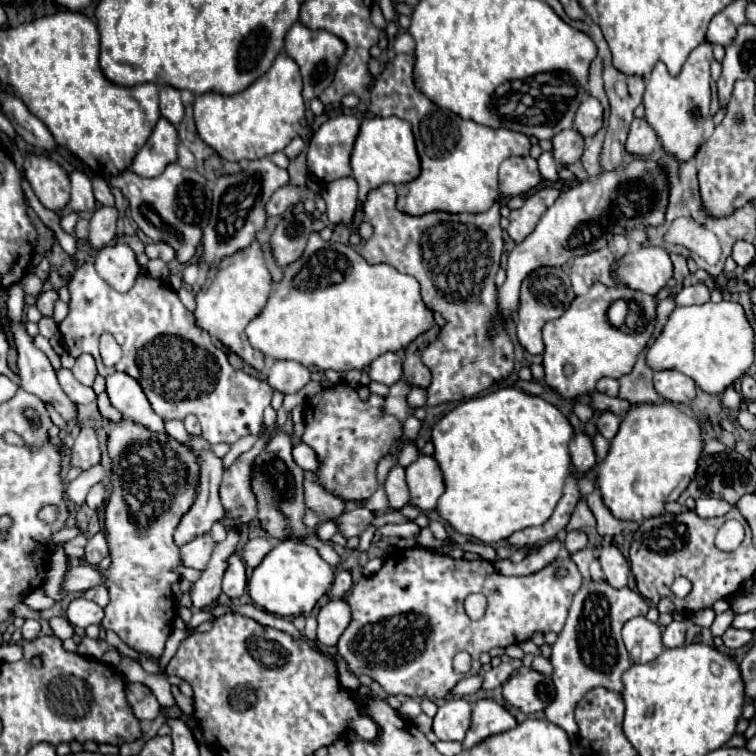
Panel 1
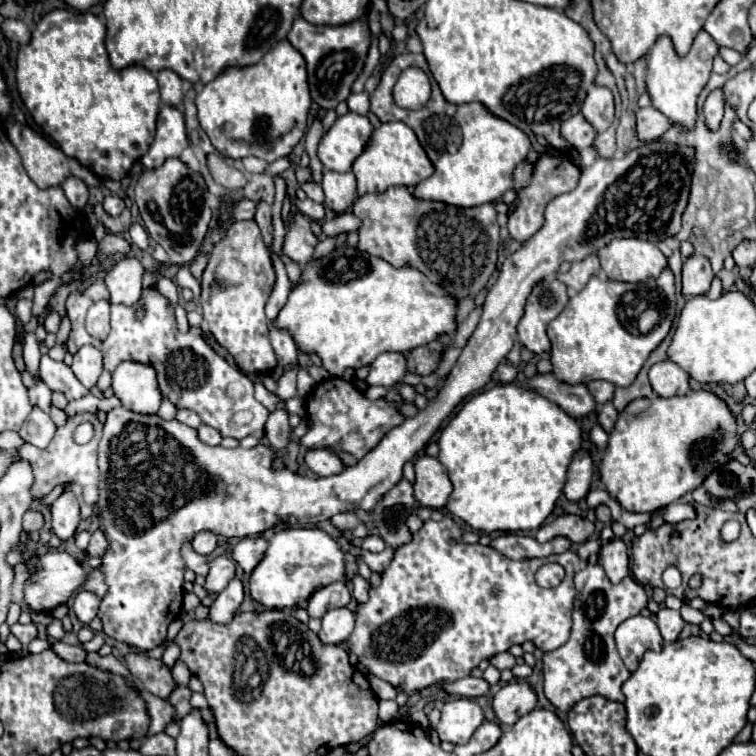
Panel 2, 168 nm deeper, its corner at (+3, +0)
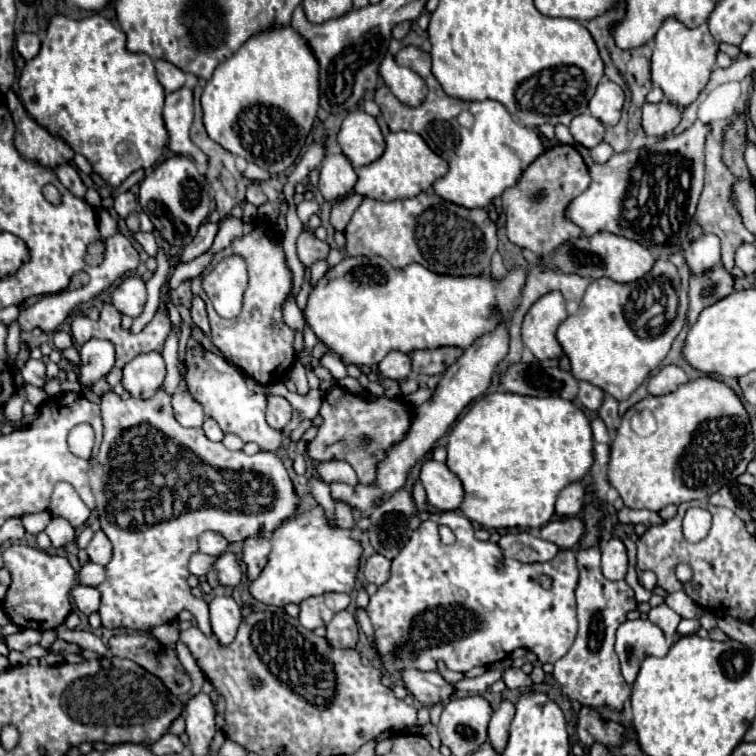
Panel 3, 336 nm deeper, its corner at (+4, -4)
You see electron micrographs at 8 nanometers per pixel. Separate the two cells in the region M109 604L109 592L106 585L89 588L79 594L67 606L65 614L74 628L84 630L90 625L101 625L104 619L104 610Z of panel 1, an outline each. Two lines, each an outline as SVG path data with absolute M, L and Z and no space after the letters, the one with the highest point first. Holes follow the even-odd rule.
M106 585L89 588L89 590L86 590L86 592L79 595L86 598L86 600L96 602L96 604L98 604L98 606L101 606L102 608L105 608L107 604L109 604L109 592Z
M78 595L70 602L65 611L67 620L74 628L84 630L90 625L101 625L104 619L104 610L98 606L96 602L86 600L86 598Z

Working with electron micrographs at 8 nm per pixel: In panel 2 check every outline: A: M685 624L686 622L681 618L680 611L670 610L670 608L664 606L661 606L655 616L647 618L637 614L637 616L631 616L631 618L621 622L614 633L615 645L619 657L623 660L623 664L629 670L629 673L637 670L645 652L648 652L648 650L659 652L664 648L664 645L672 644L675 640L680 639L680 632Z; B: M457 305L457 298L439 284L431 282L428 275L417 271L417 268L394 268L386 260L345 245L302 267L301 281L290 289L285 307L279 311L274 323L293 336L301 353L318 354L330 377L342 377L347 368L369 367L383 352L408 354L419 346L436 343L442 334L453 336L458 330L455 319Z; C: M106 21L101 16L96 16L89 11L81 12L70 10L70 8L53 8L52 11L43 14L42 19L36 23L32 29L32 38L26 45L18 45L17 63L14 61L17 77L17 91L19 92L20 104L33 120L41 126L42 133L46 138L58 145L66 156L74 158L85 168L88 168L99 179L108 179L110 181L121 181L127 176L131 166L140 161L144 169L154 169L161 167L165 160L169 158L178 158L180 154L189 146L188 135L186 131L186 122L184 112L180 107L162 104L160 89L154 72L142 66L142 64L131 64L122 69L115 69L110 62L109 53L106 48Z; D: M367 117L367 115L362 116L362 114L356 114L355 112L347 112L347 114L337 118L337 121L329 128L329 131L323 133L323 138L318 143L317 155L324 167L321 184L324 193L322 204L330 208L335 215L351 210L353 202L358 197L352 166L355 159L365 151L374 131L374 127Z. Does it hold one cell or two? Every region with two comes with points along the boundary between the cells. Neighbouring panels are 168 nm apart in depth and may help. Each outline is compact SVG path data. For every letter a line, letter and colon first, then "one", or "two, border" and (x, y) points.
A: two, border (655, 616), (654, 620), (664, 644)
B: one
C: two, border (162, 104), (157, 112), (153, 139), (140, 160)
D: two, border (324, 169), (341, 172), (351, 171)

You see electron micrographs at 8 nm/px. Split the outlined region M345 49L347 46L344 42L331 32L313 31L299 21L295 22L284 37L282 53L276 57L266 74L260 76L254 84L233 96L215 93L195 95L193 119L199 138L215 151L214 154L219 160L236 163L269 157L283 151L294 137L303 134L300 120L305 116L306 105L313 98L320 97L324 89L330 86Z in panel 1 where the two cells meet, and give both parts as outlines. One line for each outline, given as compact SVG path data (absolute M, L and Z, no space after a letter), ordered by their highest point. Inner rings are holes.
M299 21L290 27L284 37L283 54L292 58L299 66L303 81L302 96L306 105L313 98L320 97L324 89L330 86L335 76L337 66L341 60L342 53L347 49L340 38L326 30L310 30Z
M281 53L266 74L260 76L243 92L237 92L233 96L221 96L221 94L215 93L195 95L193 119L198 136L215 151L214 154L219 160L229 160L230 162L252 161L283 151L294 137L303 134L300 120L305 116L307 107L301 93L302 90L303 81L299 66L292 58Z

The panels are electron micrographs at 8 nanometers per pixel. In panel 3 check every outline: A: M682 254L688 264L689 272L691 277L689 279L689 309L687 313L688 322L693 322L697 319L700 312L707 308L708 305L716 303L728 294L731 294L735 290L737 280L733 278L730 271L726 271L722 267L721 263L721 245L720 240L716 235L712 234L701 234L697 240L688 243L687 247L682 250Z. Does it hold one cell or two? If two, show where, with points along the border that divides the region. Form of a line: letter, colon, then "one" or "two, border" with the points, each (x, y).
A: two, border (719, 264), (712, 266), (699, 275), (691, 275)

